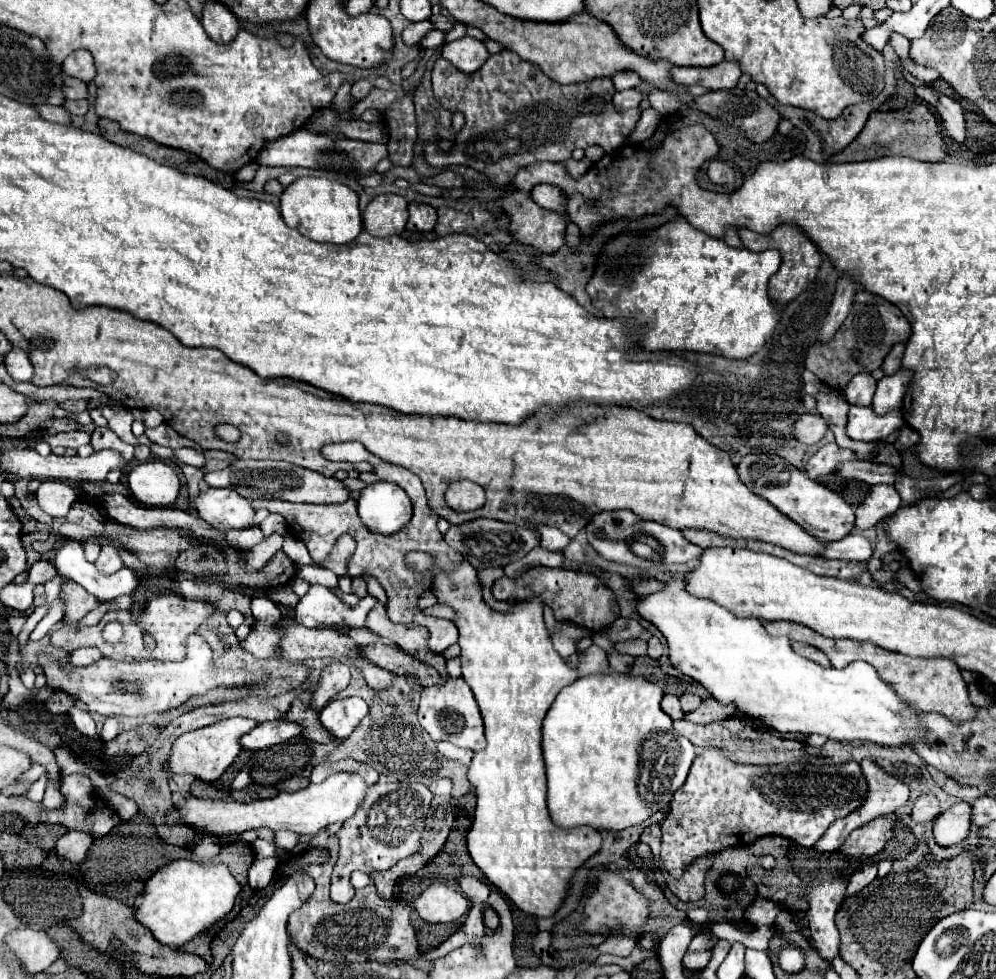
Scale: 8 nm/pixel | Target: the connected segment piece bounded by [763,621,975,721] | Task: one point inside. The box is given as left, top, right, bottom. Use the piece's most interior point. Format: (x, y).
(936, 684)

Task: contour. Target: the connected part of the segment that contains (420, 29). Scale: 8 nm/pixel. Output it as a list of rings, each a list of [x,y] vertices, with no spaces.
[[[431,21],[411,23],[409,27],[405,27],[405,29],[403,29],[401,39],[403,39],[403,43],[405,43],[405,45],[415,45],[415,43],[419,43],[419,41],[425,37],[425,33],[427,33],[427,31],[431,31],[431,29],[433,29]]]

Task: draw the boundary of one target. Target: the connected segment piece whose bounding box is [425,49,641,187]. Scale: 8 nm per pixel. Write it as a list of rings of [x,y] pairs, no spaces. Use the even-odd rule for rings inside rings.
[[[507,49],[491,55],[483,67],[471,75],[461,73],[439,57],[433,67],[433,93],[445,109],[465,115],[465,127],[449,153],[437,153],[429,143],[425,147],[425,159],[439,167],[471,167],[483,173],[493,187],[507,185],[519,169],[535,161],[561,163],[571,157],[575,147],[585,149],[599,145],[611,153],[625,143],[641,117],[639,109],[617,111],[613,107],[611,97],[615,89],[611,79],[603,77],[591,83],[559,85]]]

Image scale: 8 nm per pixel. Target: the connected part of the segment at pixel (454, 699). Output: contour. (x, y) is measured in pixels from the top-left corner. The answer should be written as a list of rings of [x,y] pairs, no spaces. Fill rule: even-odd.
[[[447,677],[445,683],[425,687],[421,691],[419,723],[431,735],[433,741],[451,741],[457,747],[467,747],[473,751],[481,751],[485,747],[483,717],[471,687],[463,681],[463,677]]]

